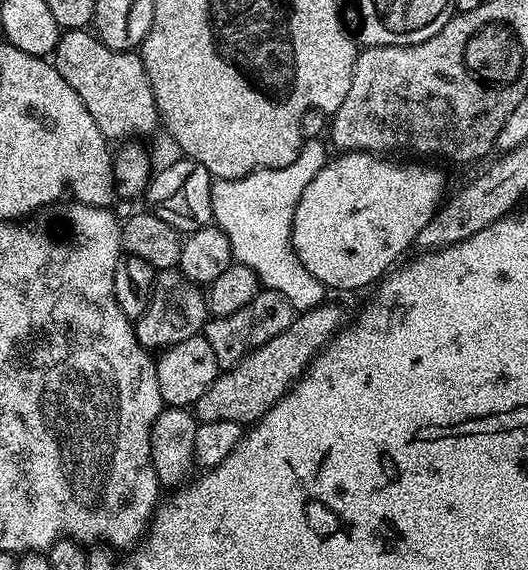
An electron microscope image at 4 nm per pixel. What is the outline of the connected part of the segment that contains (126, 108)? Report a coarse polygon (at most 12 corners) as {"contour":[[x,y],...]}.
{"contour":[[67,29],[53,62],[107,140],[160,126],[135,51]]}

